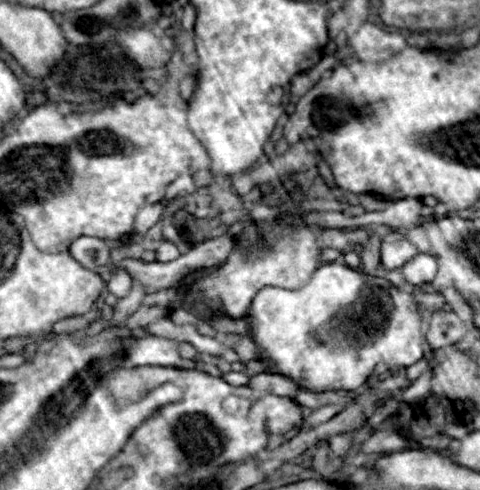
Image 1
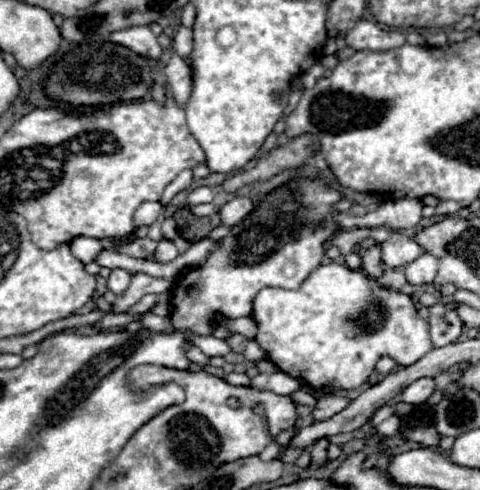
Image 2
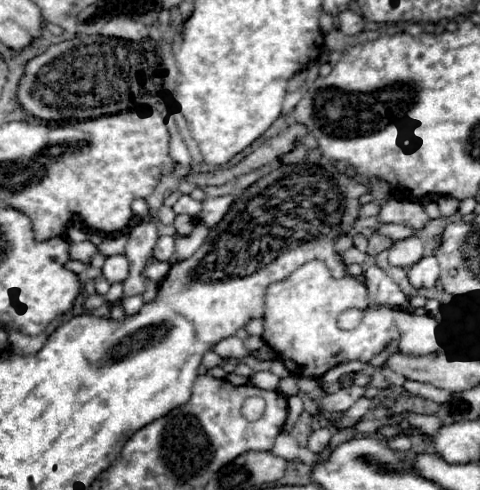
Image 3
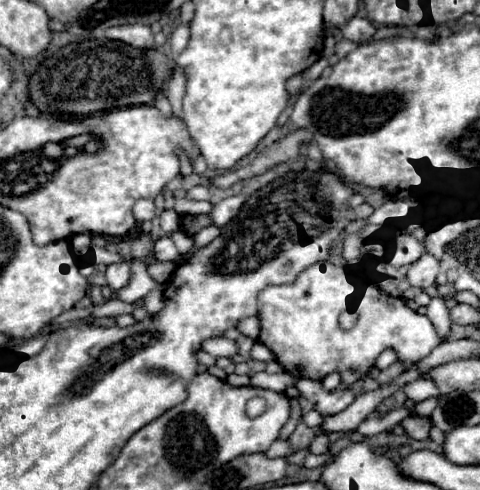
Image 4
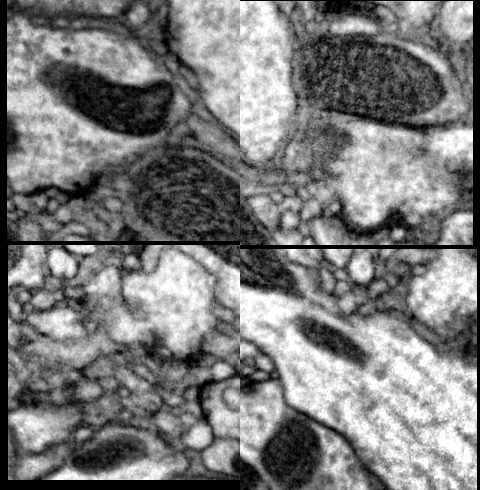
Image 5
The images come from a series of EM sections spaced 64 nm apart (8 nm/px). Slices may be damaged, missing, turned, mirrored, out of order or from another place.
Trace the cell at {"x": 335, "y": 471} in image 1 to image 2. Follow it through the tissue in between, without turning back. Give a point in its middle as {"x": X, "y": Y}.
{"x": 320, "y": 451}

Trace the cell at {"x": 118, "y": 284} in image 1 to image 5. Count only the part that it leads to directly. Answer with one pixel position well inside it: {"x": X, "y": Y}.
{"x": 360, "y": 267}

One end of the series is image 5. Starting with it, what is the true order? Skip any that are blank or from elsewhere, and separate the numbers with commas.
5, 3, 4, 2, 1

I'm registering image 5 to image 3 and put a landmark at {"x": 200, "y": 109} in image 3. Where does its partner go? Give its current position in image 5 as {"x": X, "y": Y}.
{"x": 272, "y": 110}

